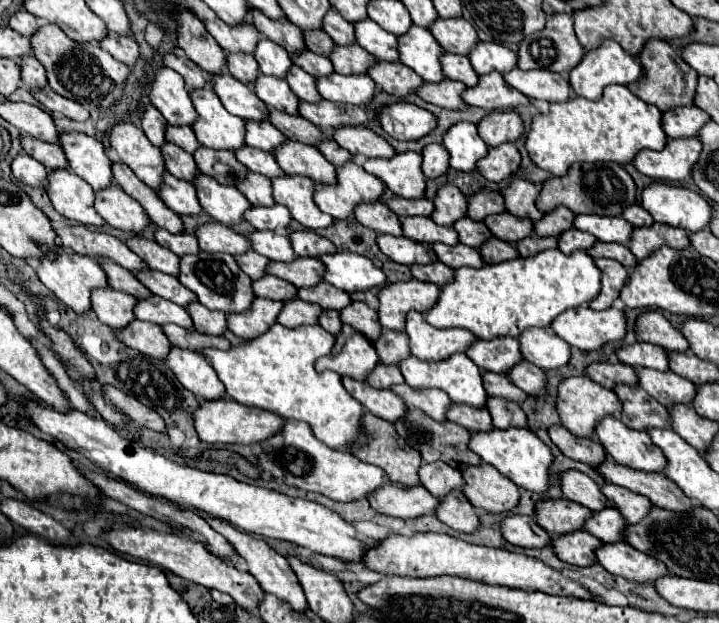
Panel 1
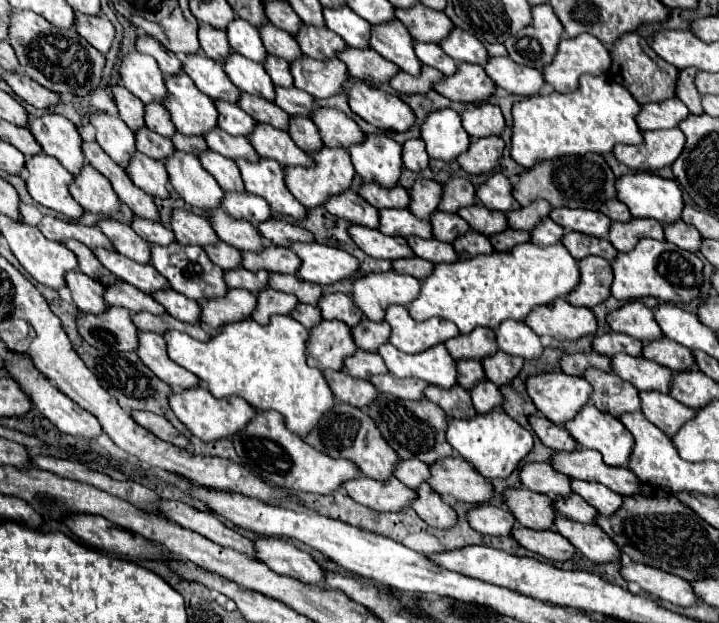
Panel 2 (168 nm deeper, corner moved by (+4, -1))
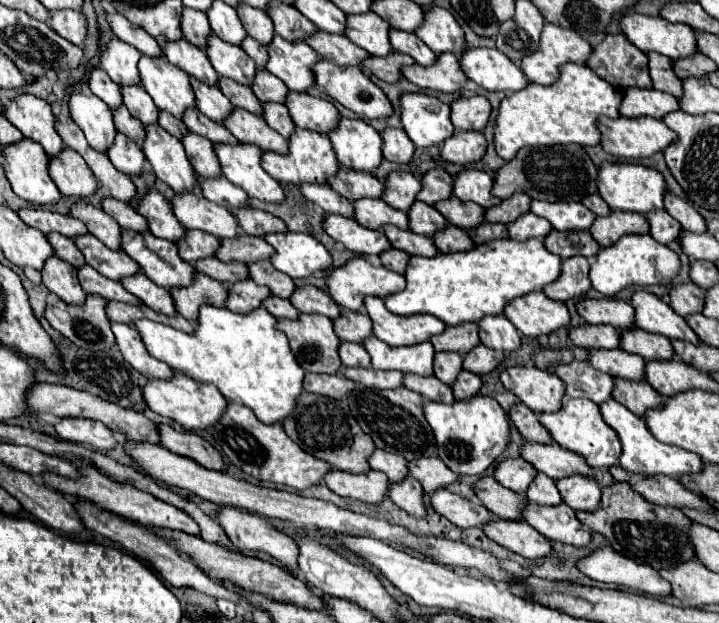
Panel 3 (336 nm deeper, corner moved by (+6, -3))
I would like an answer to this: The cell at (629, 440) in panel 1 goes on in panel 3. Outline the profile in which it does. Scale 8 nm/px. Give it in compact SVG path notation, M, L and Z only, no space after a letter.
M568 398L562 406L562 410L552 414L540 414L538 420L548 428L554 442L558 442L562 448L576 452L586 458L590 466L596 468L610 468L620 458L620 438L616 438L616 430L608 428L604 422L598 404L586 400L586 398Z

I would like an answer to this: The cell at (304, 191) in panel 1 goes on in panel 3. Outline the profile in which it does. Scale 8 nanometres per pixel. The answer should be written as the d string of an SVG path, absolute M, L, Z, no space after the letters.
M214 144L214 150L218 154L222 174L234 186L240 186L250 198L258 198L262 202L284 202L284 188L262 168L262 150L258 146Z

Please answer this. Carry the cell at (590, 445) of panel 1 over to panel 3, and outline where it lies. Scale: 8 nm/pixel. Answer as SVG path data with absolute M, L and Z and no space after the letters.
M516 404L510 408L510 422L514 422L514 426L520 430L520 434L528 440L528 442L536 442L536 444L552 444L552 434L548 434L548 430L544 430L544 426L540 426L538 416L524 404Z

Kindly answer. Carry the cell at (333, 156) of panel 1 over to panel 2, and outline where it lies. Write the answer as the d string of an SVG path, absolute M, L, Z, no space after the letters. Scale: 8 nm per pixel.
M290 116L288 134L304 152L314 152L322 146L318 128L314 126L314 122L310 122L308 116Z

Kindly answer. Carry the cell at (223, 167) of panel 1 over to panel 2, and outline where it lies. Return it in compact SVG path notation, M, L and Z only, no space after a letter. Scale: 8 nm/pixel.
M174 132L172 144L174 144L176 150L190 152L190 154L198 154L198 152L204 152L204 150L208 148L202 136L184 136L184 134L180 134L180 132Z

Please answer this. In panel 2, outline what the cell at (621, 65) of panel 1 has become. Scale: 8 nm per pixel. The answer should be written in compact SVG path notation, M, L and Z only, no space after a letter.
M590 34L564 38L550 64L542 68L544 80L558 92L572 92L578 88L580 74L604 74L610 68L610 52Z

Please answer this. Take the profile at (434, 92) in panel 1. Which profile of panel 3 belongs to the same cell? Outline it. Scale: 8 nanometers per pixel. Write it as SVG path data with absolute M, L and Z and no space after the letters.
M396 52L396 54L390 54L388 58L376 58L376 56L370 56L368 60L364 60L362 66L370 68L370 72L388 82L388 84L394 84L394 82L400 82L404 76L402 76L402 68L404 66L412 66L414 64L414 58L402 54L402 52Z

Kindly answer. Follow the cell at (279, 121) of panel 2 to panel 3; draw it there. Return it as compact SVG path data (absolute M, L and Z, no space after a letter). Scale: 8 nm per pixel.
M220 78L218 88L232 102L232 106L244 108L248 112L254 112L254 114L262 116L262 102L256 98L256 94L252 94L252 90L248 86L236 84L236 82L228 80L228 78Z

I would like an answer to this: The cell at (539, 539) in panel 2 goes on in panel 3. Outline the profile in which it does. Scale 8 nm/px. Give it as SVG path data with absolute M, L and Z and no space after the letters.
M496 518L484 526L484 532L500 546L530 560L542 558L548 554L548 550L552 550L550 540L544 538L536 528L528 526L524 520L510 522L510 520Z

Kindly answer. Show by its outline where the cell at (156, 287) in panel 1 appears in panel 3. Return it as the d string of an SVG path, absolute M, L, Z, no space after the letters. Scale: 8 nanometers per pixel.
M92 234L76 238L76 246L82 250L86 262L110 280L122 280L140 272L140 266L136 266L136 262L132 262L128 254L110 250Z

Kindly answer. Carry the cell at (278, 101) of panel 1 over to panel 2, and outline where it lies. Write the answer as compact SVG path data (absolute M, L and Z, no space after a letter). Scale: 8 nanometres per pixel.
M232 50L224 60L224 72L238 90L262 96L266 100L274 100L274 84L262 64Z

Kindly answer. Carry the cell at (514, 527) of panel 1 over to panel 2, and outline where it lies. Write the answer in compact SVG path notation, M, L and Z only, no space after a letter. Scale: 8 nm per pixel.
M490 504L472 506L466 512L466 518L474 530L490 536L510 536L512 526L516 524L514 516L508 510Z

